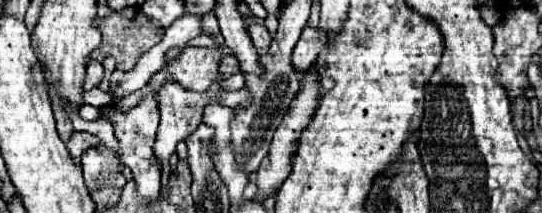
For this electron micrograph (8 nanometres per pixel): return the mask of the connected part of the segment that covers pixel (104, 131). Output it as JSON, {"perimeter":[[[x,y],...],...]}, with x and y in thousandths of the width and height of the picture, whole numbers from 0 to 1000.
{"perimeter":[[[125,493],[124,516],[138,615],[157,615],[183,643],[194,685],[205,700],[216,728],[216,742],[220,742],[216,718],[218,662],[210,634],[208,592],[197,559],[185,554],[166,573],[140,535],[131,493]]]}

